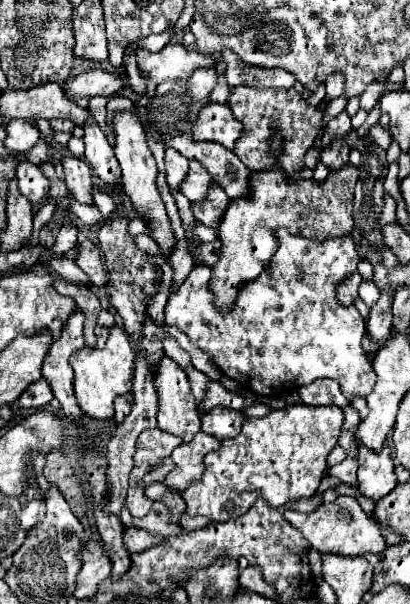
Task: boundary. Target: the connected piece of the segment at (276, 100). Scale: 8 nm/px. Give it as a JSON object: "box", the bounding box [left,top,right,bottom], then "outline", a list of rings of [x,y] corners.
{"box":[227,86,325,176],"outline":[[[237,86],[231,90],[231,96],[227,100],[229,108],[233,110],[235,118],[245,124],[243,136],[235,142],[233,152],[241,158],[241,162],[249,170],[263,170],[265,166],[269,168],[273,164],[273,158],[269,156],[269,130],[279,128],[283,134],[283,150],[279,156],[281,168],[293,176],[303,168],[303,156],[305,152],[313,146],[313,140],[321,128],[321,118],[325,110],[325,102],[317,106],[309,106],[301,94],[291,88],[291,90],[279,90],[279,88],[267,88],[267,90],[257,90],[249,86]]]}

